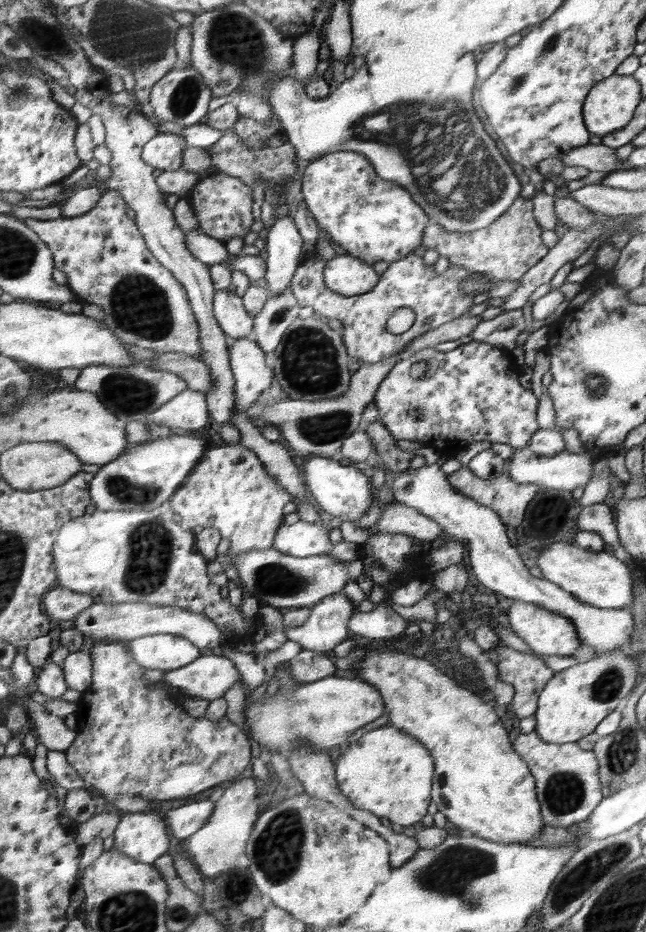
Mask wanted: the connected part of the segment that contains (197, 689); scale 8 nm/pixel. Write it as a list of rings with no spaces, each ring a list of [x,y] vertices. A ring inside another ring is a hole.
[[[203,652],[190,665],[165,672],[162,686],[177,689],[185,695],[214,700],[222,697],[235,683],[242,682],[236,663],[223,654]]]

